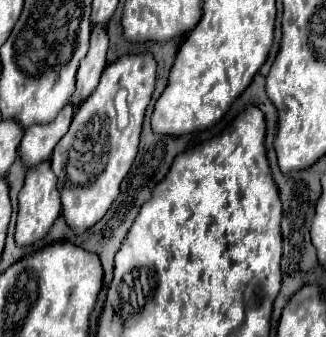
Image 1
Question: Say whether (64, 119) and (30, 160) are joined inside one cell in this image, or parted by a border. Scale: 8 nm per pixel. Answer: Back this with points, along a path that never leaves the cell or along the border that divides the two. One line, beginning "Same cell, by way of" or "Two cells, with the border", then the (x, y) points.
Same cell, by way of (40, 153)

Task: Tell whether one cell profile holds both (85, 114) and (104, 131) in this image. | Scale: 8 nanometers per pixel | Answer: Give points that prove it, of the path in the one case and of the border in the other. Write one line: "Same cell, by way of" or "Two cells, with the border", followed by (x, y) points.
Same cell, by way of (81, 128), (101, 140)

